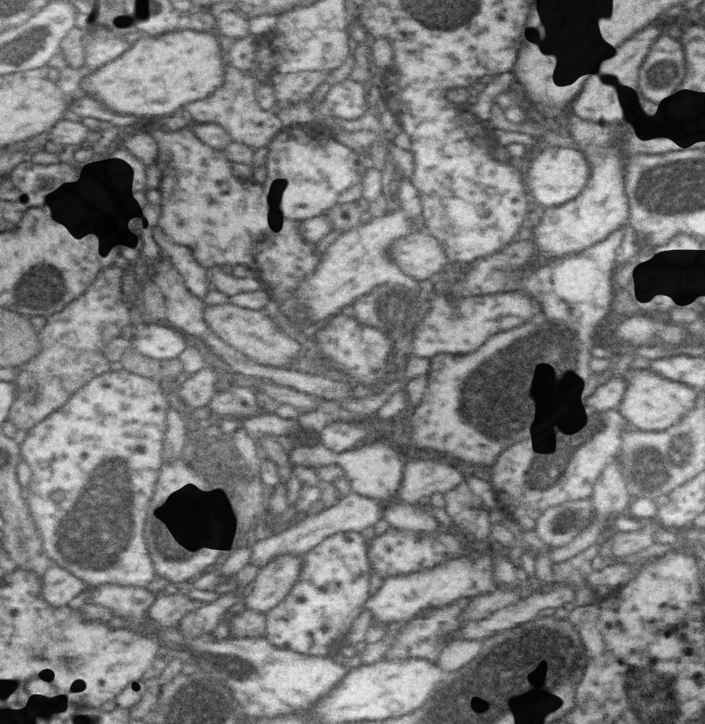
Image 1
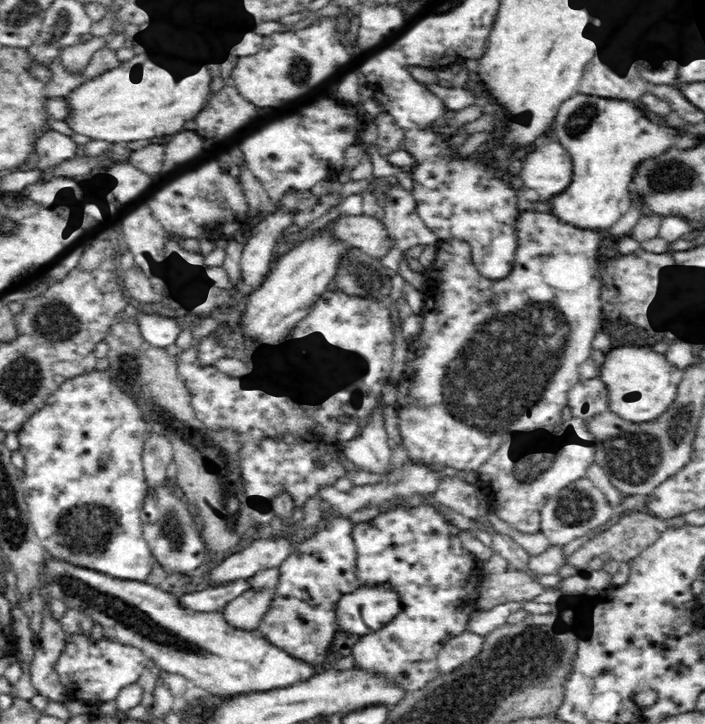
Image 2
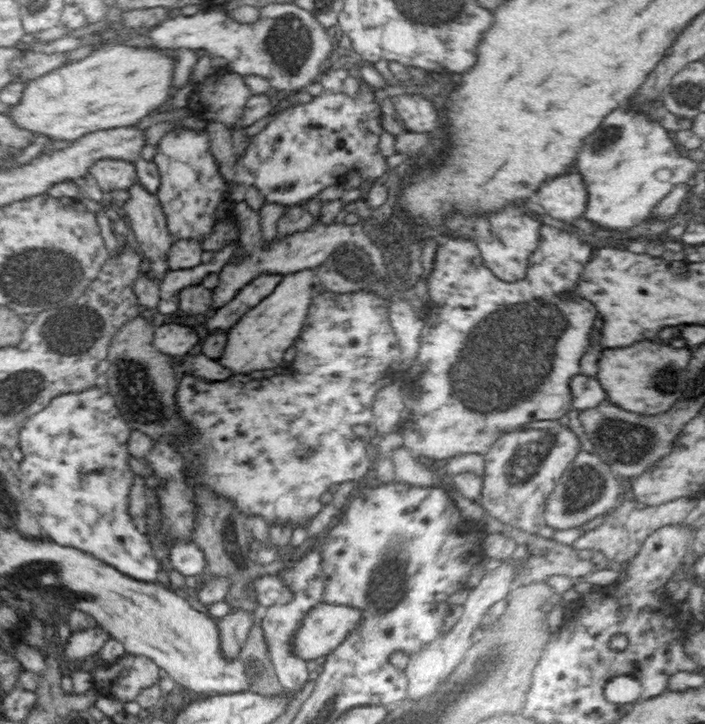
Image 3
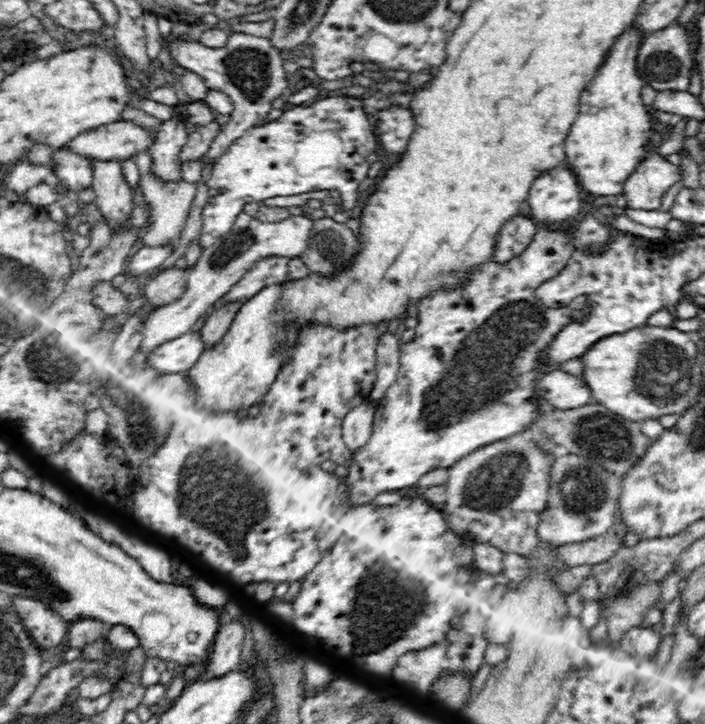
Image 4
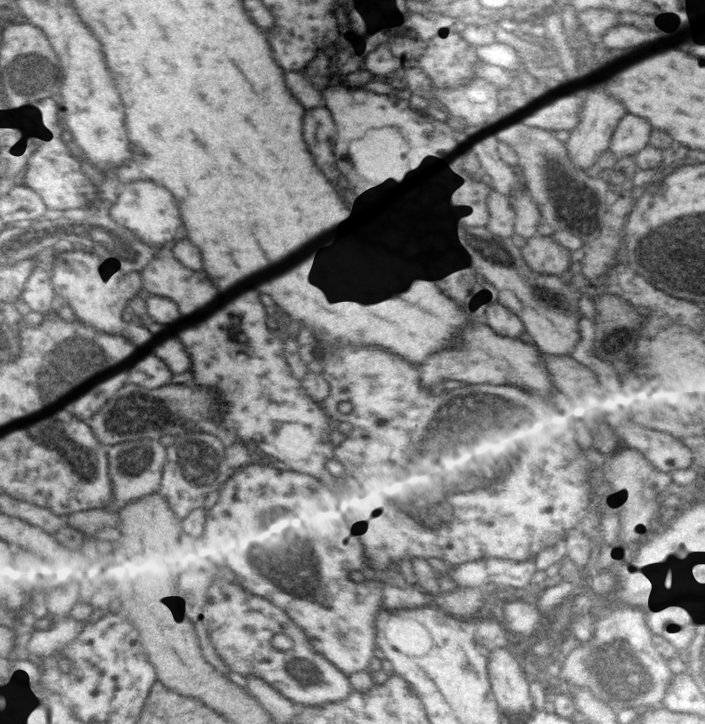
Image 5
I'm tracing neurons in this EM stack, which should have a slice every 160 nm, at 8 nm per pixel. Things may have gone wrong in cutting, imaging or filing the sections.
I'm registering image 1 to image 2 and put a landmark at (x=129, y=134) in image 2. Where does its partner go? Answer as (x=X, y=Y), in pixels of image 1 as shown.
(x=116, y=116)

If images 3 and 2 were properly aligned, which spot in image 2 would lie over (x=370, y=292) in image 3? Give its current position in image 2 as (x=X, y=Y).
(x=365, y=285)

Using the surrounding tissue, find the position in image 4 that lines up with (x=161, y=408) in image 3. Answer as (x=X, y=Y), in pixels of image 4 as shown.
(x=171, y=445)

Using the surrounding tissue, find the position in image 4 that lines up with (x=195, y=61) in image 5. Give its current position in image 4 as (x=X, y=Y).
(x=508, y=53)

